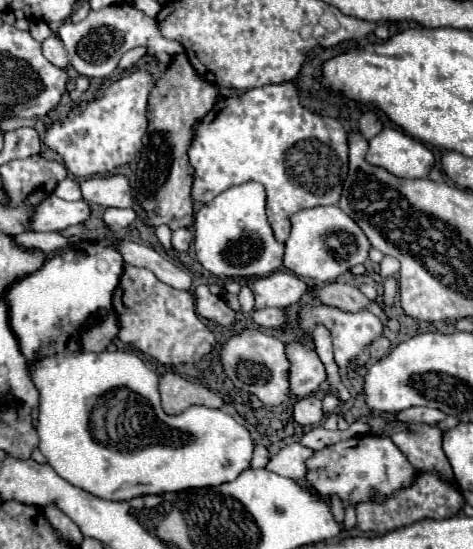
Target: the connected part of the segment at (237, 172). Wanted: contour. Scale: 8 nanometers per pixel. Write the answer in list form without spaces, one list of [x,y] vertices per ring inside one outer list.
[[[286,81],[250,89],[242,95],[232,95],[230,105],[216,111],[216,117],[206,117],[194,123],[194,139],[188,149],[188,161],[194,169],[192,201],[208,203],[228,187],[256,181],[266,189],[266,215],[278,243],[290,235],[290,215],[316,205],[336,205],[348,175],[348,133],[340,121],[320,117],[302,107],[296,87]]]

